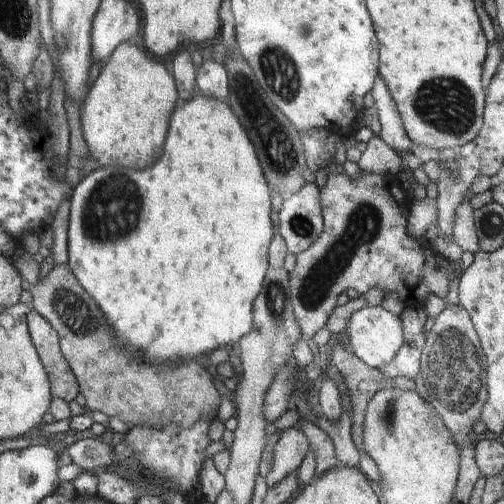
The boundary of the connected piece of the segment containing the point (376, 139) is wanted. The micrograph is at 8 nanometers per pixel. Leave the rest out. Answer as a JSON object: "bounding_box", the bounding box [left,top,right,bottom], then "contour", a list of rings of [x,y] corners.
{"bounding_box":[357,116,404,176],"contour":[[[376,116],[371,121],[372,132],[375,134],[367,142],[366,150],[361,152],[360,160],[357,162],[362,171],[374,173],[377,175],[383,175],[386,173],[392,173],[394,176],[403,170],[404,162],[392,150],[379,135],[381,133],[381,124]]]}

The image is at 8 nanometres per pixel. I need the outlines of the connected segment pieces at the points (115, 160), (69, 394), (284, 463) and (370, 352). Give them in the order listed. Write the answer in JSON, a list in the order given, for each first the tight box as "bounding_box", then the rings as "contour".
[{"bounding_box":[80,42,179,170],"contour":[[[140,42],[120,43],[81,102],[80,120],[84,140],[97,163],[144,170],[162,154],[168,120],[179,98],[173,76],[164,65],[144,51]]]},{"bounding_box":[27,311,79,402],"contour":[[[36,311],[27,314],[27,327],[40,360],[46,369],[53,397],[70,402],[78,396],[79,384],[59,347],[55,328]]]},{"bounding_box":[265,426,308,488],"contour":[[[292,426],[281,431],[281,437],[273,452],[271,471],[265,476],[268,488],[277,485],[290,472],[296,472],[304,460],[308,447],[308,439],[299,427]]]},{"bounding_box":[346,305,405,369],"contour":[[[368,305],[351,316],[347,324],[346,336],[348,336],[348,343],[352,346],[354,354],[364,364],[381,369],[392,362],[405,342],[403,328],[402,319],[398,315],[390,313],[382,305]]]}]

